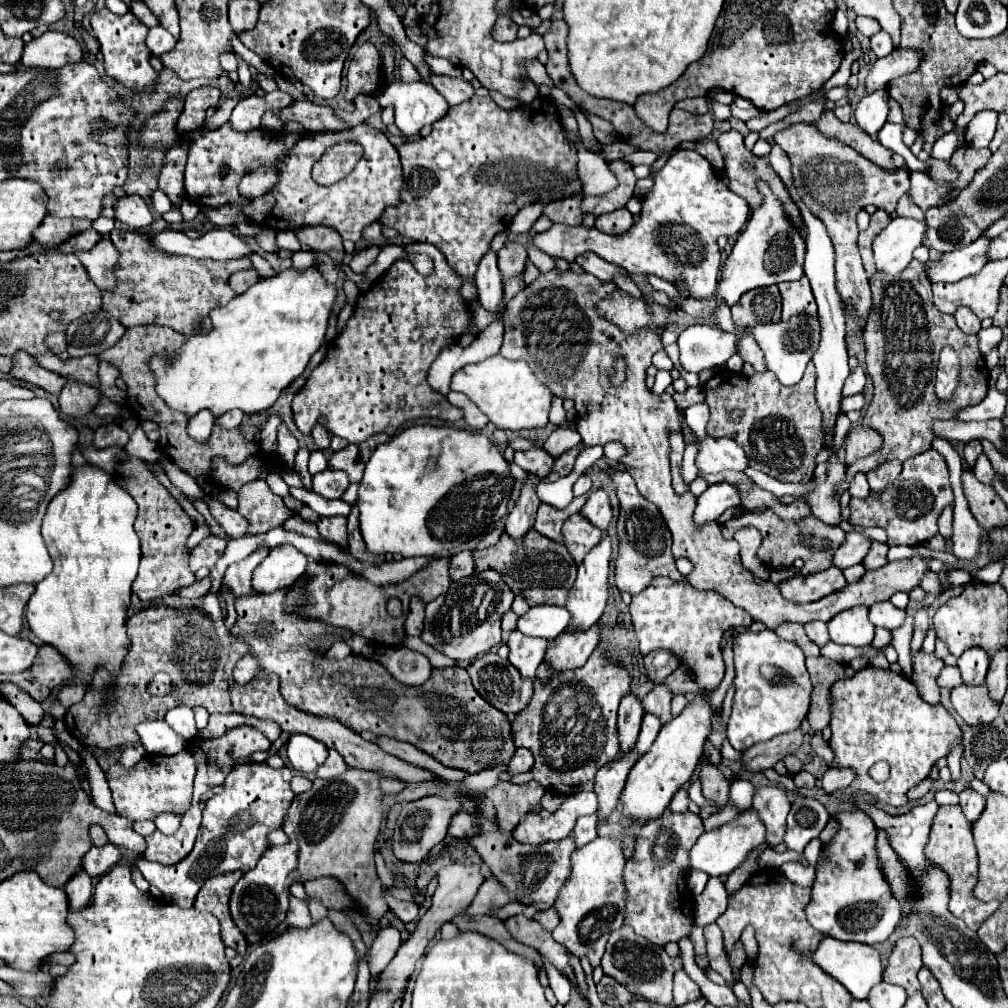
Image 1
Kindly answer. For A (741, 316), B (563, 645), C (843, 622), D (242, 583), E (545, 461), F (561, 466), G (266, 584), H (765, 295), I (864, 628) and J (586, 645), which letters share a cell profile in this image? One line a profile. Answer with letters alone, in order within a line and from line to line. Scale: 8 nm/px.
A H
B J
C I
D
E
F
G

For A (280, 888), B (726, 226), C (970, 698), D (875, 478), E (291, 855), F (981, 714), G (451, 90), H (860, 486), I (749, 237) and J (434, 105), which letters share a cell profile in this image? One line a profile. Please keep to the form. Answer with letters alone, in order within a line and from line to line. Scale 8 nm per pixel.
A E
B
C F
D
G
H
I
J

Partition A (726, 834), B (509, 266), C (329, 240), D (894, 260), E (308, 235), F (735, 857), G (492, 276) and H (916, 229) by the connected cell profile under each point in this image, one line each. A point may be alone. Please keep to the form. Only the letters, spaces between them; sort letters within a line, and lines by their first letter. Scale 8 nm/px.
A F
B
C E
D H
G

